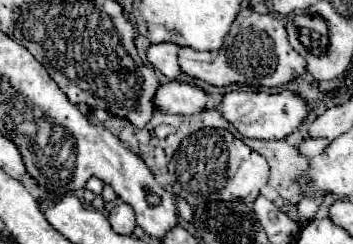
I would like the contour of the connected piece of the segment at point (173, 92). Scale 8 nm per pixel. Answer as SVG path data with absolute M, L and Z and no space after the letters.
M173 80L159 86L155 106L167 114L199 114L207 108L209 94L195 84Z

